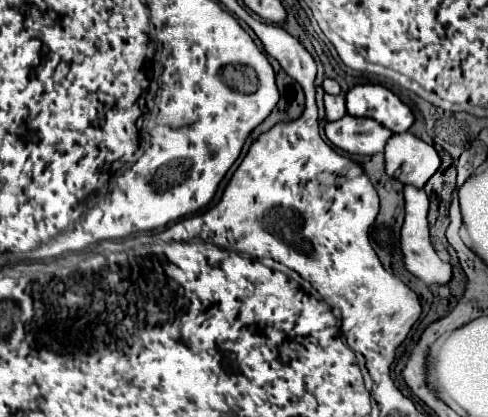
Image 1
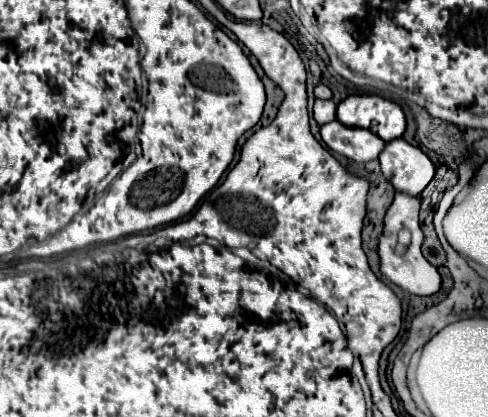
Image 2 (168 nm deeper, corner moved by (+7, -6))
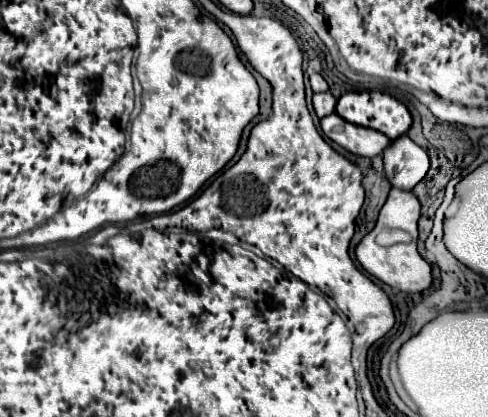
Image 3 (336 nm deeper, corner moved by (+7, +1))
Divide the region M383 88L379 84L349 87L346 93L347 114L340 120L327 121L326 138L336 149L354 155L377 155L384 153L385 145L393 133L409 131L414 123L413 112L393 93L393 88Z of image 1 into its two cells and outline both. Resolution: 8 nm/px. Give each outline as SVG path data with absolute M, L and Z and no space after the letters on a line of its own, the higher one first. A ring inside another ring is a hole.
M379 84L349 87L346 109L350 116L371 118L395 134L409 131L414 123L413 112L393 93L393 88Z
M350 116L327 121L326 138L336 149L354 155L384 153L385 145L393 132L371 118Z

